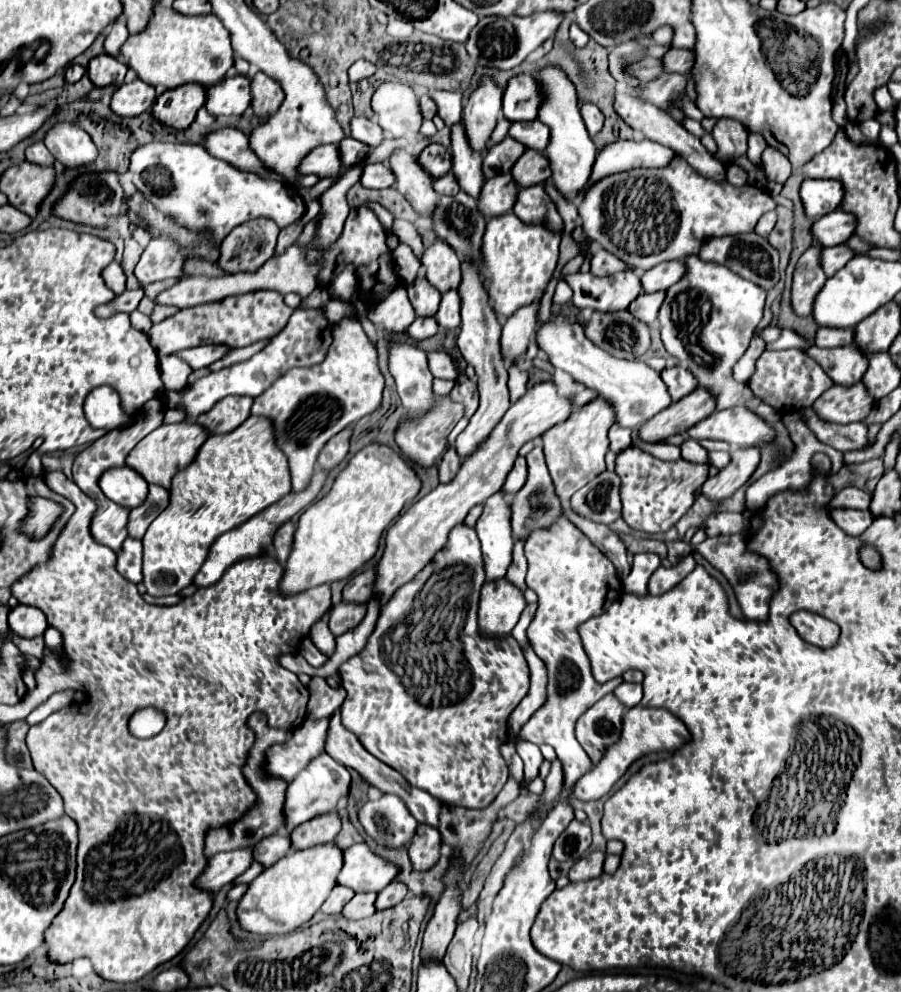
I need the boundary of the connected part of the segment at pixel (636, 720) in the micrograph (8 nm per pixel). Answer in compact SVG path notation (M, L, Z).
M635 705L631 709L625 711L623 715L623 731L621 731L621 739L613 745L607 747L605 757L601 759L601 763L597 767L593 767L589 773L585 773L583 777L579 777L579 781L573 785L571 797L581 799L581 801L595 801L601 799L603 795L607 795L613 787L613 783L627 771L627 767L647 755L647 753L673 753L677 747L681 747L683 743L689 741L689 731L683 725L681 719L677 719L675 715L671 715L667 709L647 709L641 705Z

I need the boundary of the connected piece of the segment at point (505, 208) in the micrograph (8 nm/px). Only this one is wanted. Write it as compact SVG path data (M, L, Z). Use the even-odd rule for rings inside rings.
M511 173L497 175L487 179L479 195L479 211L483 215L503 215L509 213L517 199L517 183L513 181Z

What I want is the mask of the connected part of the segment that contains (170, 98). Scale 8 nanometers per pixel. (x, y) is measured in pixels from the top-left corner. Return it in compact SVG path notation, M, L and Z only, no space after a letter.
M181 85L157 97L153 105L153 115L169 127L187 129L203 105L205 89L201 89L201 85Z

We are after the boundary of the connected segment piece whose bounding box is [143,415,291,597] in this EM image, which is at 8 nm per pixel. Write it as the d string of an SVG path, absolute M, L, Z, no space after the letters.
M249 417L241 427L225 435L211 435L199 449L197 457L173 477L169 505L149 525L143 537L143 583L153 597L175 595L183 587L191 585L195 573L207 559L213 541L267 509L291 491L291 475L285 453L275 443L273 423L267 417Z

